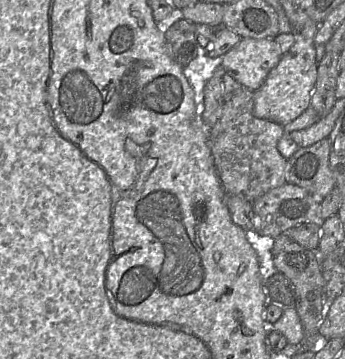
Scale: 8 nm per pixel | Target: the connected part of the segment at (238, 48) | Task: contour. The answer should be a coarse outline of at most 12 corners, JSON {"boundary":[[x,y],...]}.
{"boundary":[[241,38],[221,57],[257,91],[281,58],[272,38]]}

